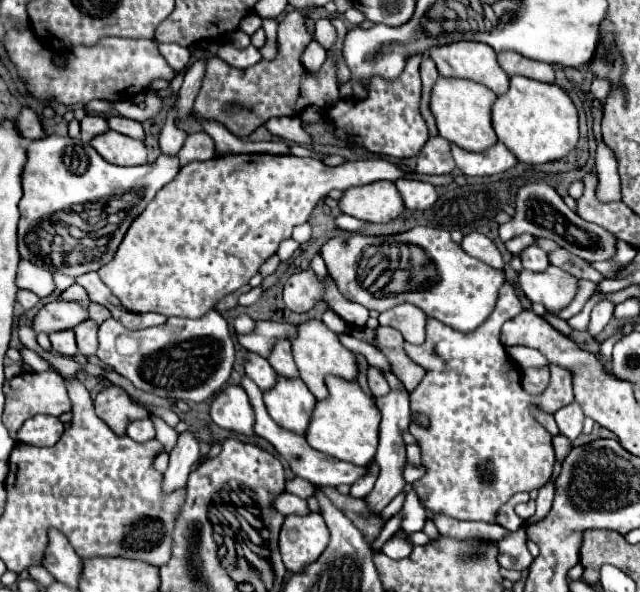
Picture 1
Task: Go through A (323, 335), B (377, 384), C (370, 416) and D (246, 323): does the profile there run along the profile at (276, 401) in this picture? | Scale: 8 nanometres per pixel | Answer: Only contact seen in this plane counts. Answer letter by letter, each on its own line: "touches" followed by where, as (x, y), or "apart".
A: touches (308, 388)
B: apart
C: touches (310, 417)
D: apart

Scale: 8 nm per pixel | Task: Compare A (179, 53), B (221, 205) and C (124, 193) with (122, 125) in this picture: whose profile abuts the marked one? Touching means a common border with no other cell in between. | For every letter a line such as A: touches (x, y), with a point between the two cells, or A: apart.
A: apart
B: apart
C: apart

